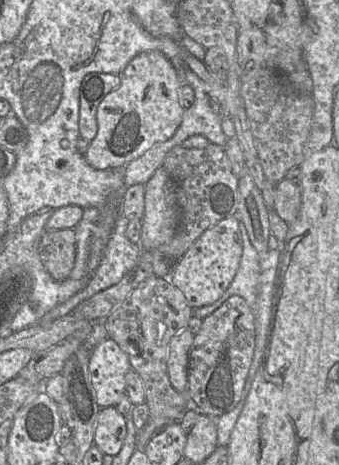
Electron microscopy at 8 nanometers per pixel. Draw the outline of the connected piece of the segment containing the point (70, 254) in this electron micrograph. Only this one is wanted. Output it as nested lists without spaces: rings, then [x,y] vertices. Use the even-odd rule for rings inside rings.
[[[75,230],[44,231],[39,242],[38,255],[45,270],[54,280],[67,279],[75,264]]]

